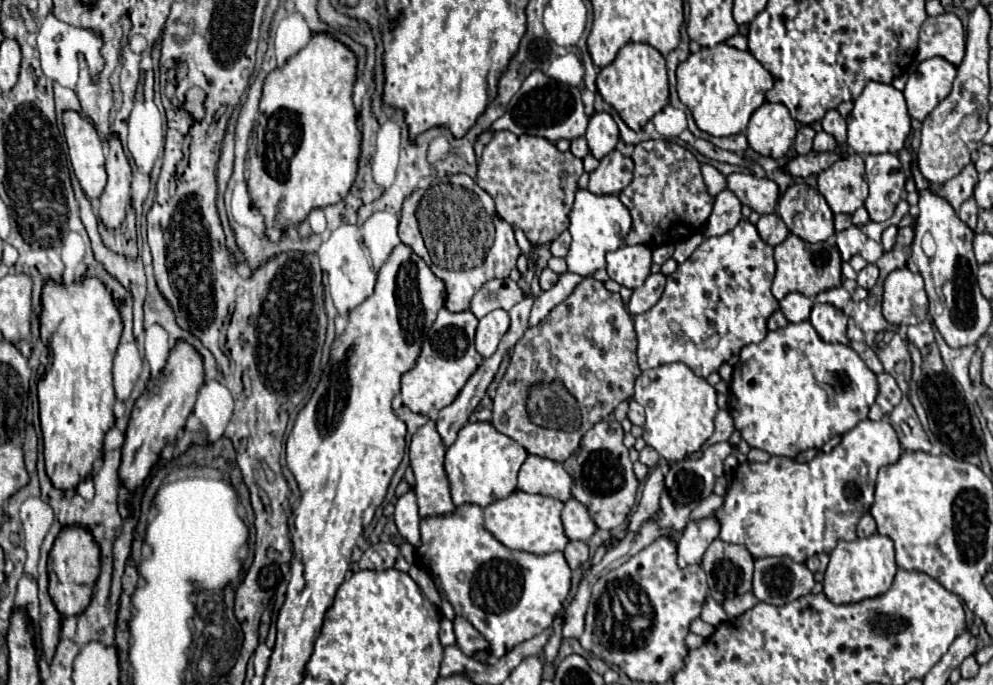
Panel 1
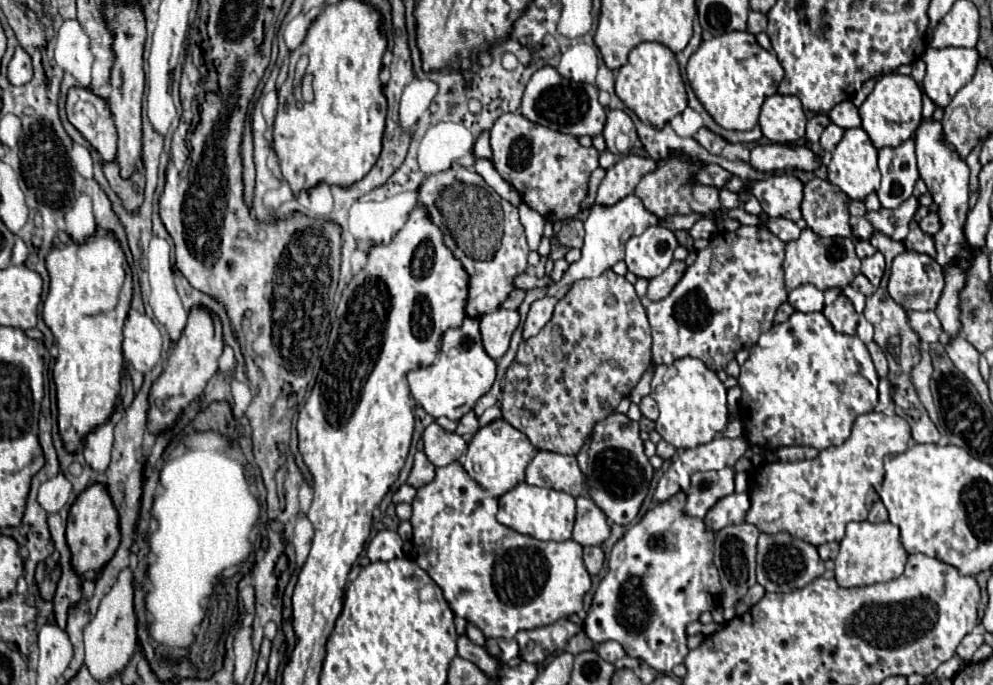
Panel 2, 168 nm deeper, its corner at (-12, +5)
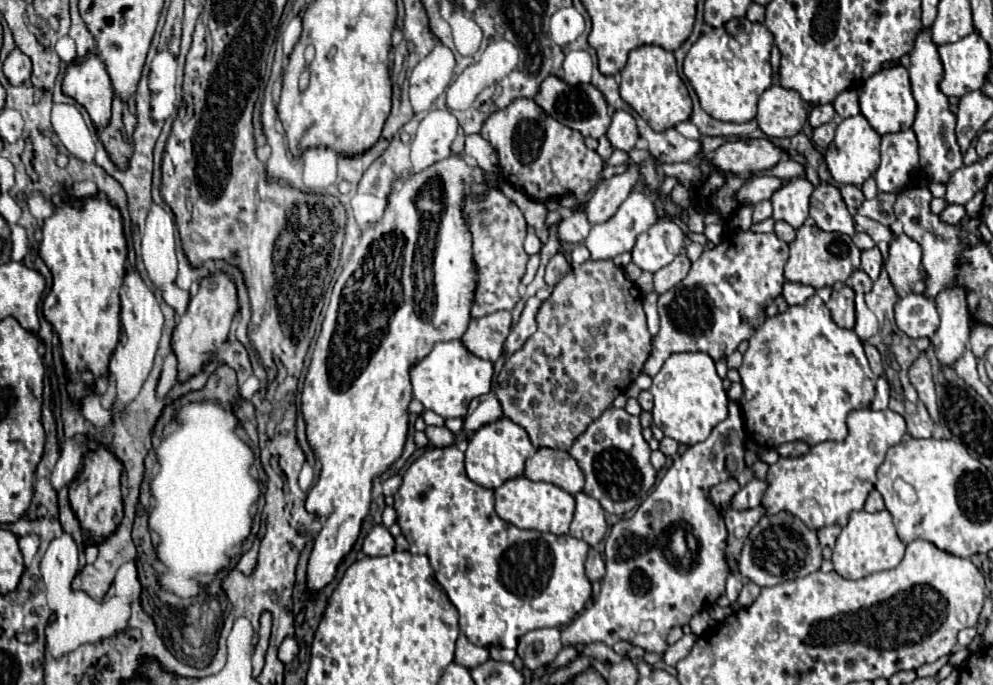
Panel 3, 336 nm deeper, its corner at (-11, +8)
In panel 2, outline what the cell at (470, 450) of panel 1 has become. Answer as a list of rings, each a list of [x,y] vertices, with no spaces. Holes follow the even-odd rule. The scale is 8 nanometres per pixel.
[[[497,419],[489,425],[481,427],[473,435],[473,439],[469,441],[469,447],[467,447],[463,467],[469,473],[469,477],[473,481],[477,481],[483,489],[491,491],[493,497],[501,497],[525,481],[525,467],[529,465],[529,461],[535,455],[537,455],[537,449],[531,445],[527,435],[523,435],[521,431],[511,427],[507,421]]]

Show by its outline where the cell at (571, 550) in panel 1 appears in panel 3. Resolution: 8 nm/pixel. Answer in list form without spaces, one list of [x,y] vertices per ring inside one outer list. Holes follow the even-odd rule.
[[[596,550],[588,552],[588,558],[586,558],[586,576],[588,576],[590,582],[598,582],[604,576],[604,560],[602,560],[602,554],[598,554]]]

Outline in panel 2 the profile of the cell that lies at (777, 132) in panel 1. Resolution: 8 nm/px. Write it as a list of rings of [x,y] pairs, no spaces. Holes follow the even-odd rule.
[[[771,95],[761,107],[759,125],[763,135],[773,143],[795,143],[805,137],[807,117],[797,97],[793,95]]]

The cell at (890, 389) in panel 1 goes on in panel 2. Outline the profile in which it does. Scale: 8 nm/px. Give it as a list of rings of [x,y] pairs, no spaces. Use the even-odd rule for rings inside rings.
[[[881,379],[878,385],[879,401],[875,408],[877,412],[885,411],[885,407],[891,403],[891,383],[889,379]]]

